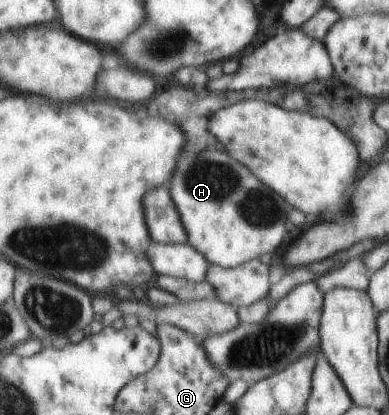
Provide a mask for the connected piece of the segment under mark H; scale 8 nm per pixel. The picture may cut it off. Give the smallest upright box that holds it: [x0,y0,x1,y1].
[169,138,291,268]

